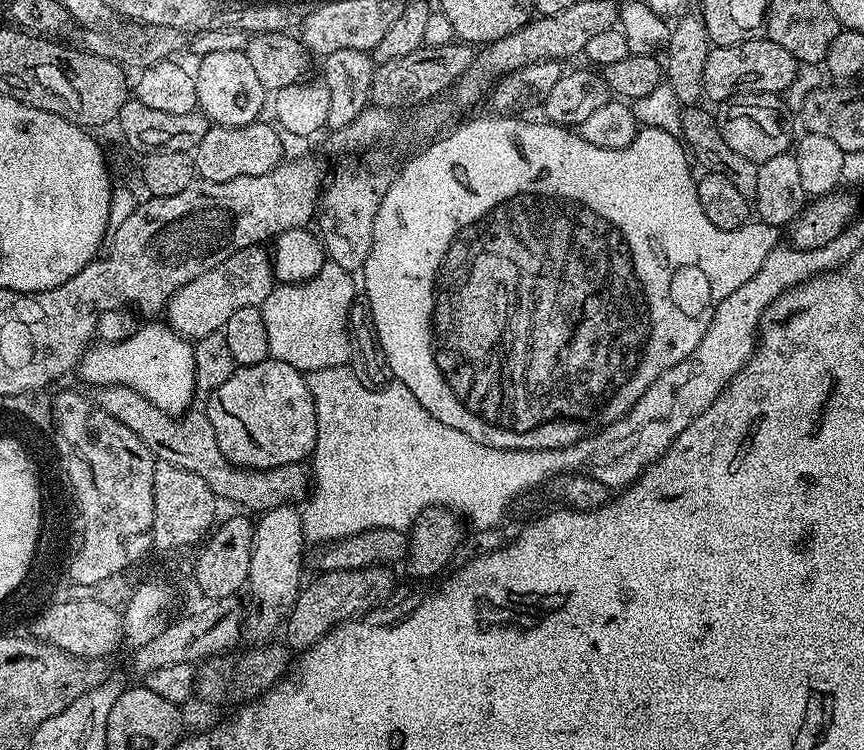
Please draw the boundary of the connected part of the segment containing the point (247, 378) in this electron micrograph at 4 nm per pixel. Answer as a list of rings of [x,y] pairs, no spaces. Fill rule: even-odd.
[[[267,359],[254,366],[240,366],[218,390],[207,397],[206,414],[222,454],[238,468],[277,468],[307,461],[318,434],[314,398],[308,389],[305,373],[281,360]]]

